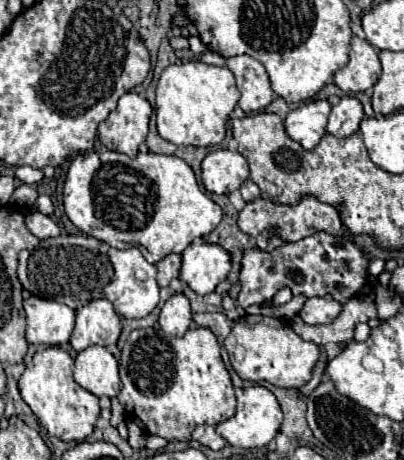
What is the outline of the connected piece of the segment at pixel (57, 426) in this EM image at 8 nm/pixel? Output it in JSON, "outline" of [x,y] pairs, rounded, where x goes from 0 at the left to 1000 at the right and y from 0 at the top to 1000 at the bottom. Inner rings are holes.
{"outline":[[[151,757],[92,761],[77,778],[77,796],[62,800],[47,822],[47,852],[72,878],[97,917],[116,930],[126,948],[161,961],[205,961],[230,943],[235,917],[245,909],[245,865],[181,826],[181,778]]]}

